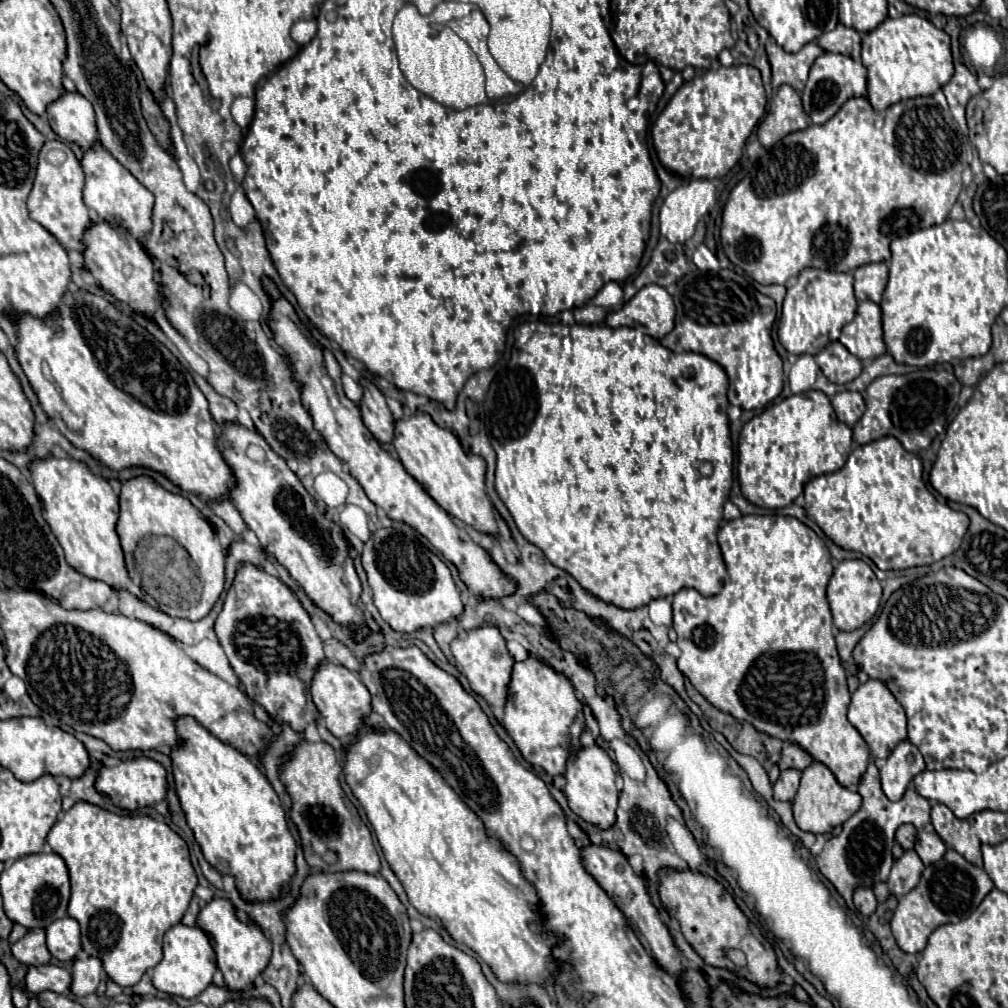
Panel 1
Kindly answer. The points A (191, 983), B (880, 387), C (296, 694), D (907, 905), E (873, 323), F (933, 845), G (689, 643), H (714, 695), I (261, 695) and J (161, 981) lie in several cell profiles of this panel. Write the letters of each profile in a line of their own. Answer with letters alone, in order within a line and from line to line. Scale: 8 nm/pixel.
A J
B
C I
D
E
F
G H

